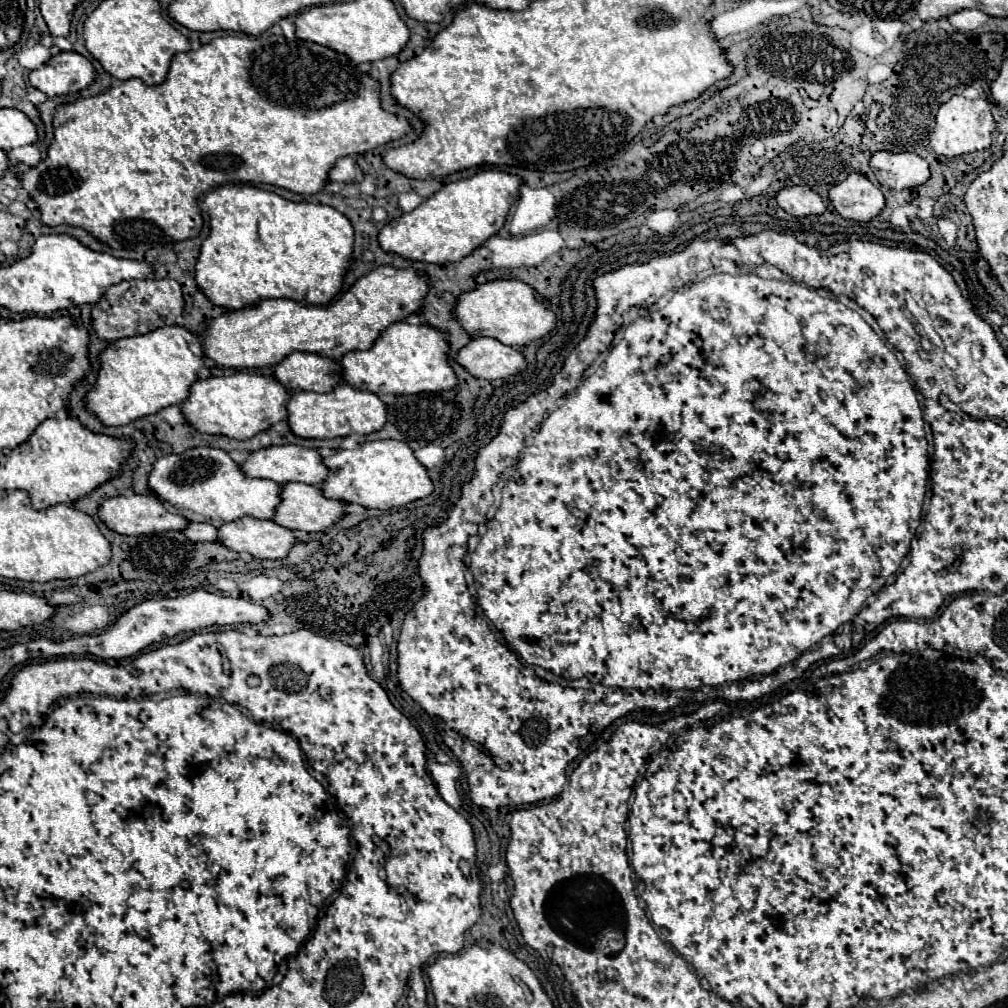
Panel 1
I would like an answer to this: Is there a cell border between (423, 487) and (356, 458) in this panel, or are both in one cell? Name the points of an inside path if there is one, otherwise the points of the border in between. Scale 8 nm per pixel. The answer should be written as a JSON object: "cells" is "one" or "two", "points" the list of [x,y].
{"cells":"one","points":[[363,471],[354,459]]}

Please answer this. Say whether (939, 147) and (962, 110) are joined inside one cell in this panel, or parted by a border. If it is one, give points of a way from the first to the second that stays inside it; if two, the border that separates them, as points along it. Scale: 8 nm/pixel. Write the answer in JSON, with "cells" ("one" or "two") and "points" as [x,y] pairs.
{"cells":"one","points":[[953,126],[961,117]]}

